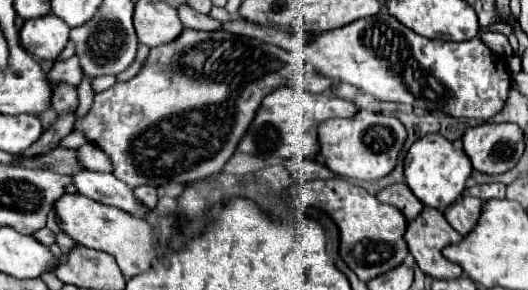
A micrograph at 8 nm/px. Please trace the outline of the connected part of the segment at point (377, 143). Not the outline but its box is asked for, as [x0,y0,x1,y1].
[318,110,406,180]

